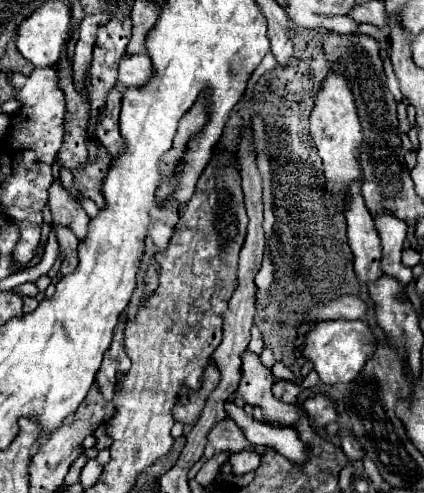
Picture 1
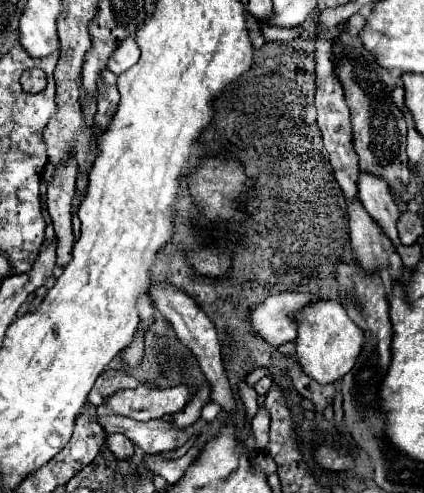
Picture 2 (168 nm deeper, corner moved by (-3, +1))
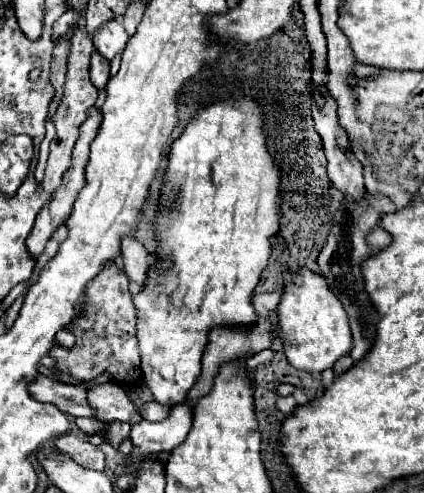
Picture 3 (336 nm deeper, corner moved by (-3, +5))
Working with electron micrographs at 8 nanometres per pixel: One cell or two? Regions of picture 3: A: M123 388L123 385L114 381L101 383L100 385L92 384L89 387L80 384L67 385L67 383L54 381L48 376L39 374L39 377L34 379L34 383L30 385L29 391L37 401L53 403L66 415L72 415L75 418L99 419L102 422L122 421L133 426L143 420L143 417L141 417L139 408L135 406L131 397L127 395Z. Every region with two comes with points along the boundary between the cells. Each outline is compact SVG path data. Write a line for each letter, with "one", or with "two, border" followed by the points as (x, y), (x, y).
A: two, border (88, 387), (86, 389), (86, 400), (95, 411), (96, 418)

